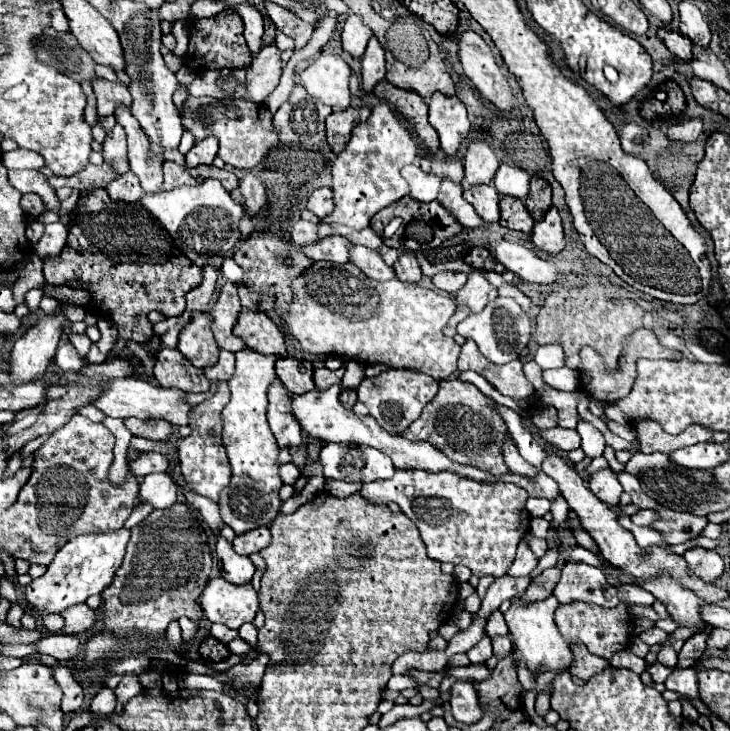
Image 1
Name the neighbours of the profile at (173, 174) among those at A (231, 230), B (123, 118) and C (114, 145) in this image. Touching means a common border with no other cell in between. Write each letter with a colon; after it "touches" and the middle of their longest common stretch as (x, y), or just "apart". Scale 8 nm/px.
A: touches (179, 185)
B: touches (163, 175)
C: apart

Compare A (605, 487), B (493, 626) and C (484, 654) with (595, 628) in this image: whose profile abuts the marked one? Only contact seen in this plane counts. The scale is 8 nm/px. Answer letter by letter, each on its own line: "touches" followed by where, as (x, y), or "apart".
A: apart
B: apart
C: apart

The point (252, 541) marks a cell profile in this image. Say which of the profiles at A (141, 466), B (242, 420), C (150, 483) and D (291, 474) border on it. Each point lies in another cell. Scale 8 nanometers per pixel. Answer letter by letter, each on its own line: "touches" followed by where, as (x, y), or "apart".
A: apart
B: touches (252, 528)
C: apart
D: apart

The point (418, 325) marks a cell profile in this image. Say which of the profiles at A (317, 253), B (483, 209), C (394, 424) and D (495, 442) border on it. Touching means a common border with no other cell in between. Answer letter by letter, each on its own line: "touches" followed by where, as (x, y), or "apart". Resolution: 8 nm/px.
A: touches (331, 261)
B: apart
C: touches (417, 372)
D: touches (447, 377)

